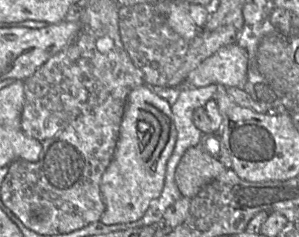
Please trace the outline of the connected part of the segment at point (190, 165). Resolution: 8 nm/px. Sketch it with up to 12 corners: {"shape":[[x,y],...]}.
{"shape":[[200,145],[188,148],[175,171],[183,197],[227,170]]}

